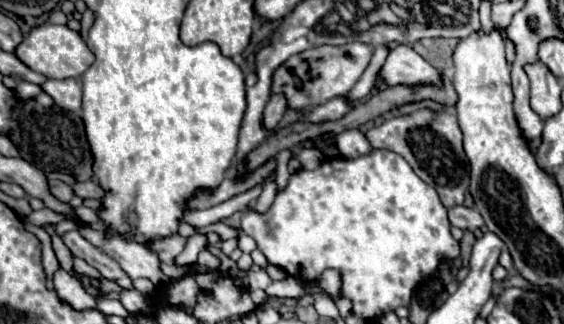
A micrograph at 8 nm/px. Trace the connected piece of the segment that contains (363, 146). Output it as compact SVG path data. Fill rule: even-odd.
M358 129L344 131L342 135L338 135L336 143L338 143L340 155L342 155L344 159L358 159L358 157L370 155L370 153L374 151L372 145L368 143L368 139L364 137L364 133L360 133Z

